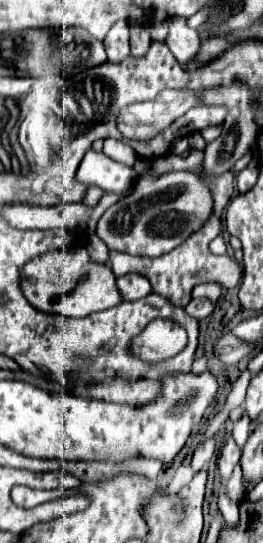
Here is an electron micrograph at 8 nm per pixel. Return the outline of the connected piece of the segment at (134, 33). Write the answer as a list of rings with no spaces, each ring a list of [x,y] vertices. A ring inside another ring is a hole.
[[[129,25],[131,29],[131,37],[129,37],[129,43],[131,43],[131,55],[133,57],[143,57],[151,45],[151,35],[149,35],[149,29],[145,25]]]

